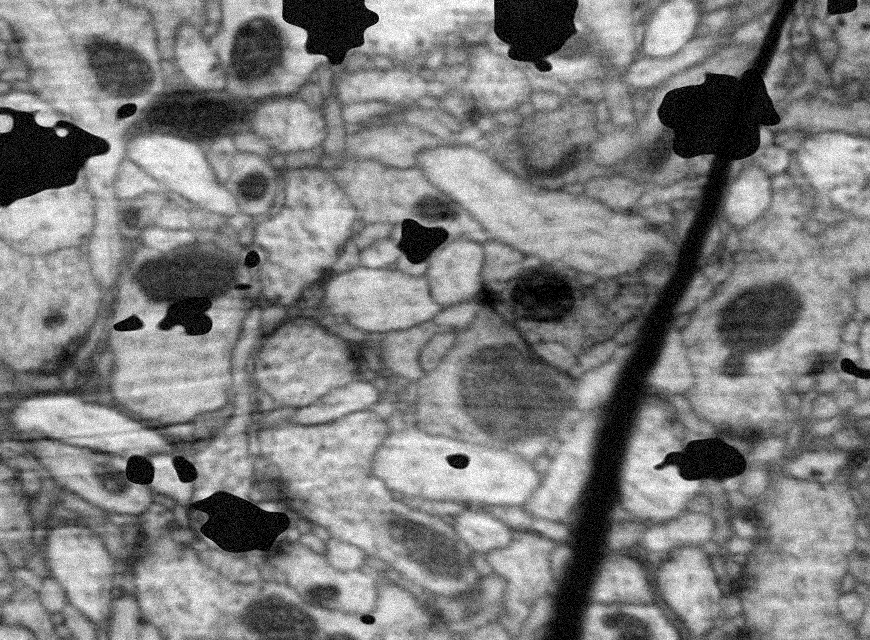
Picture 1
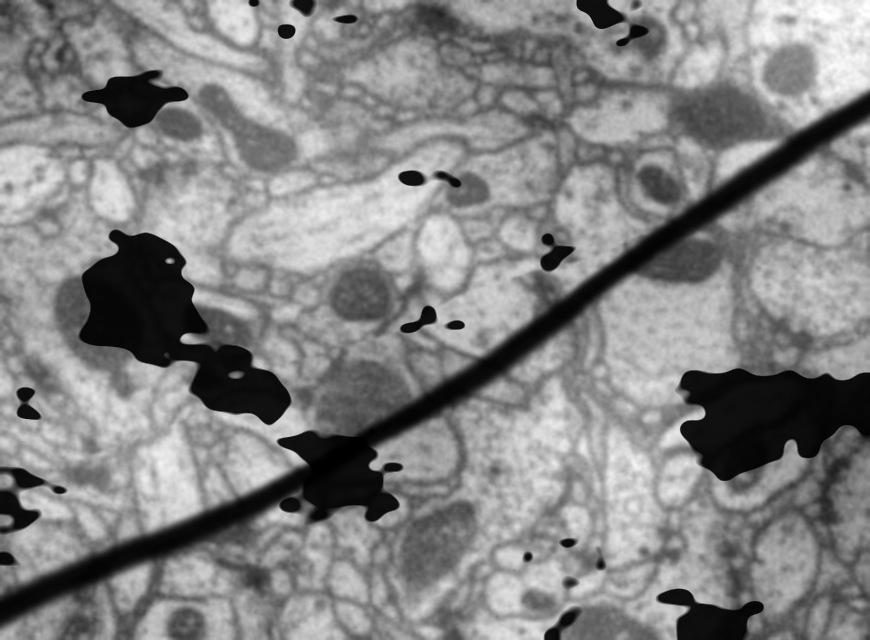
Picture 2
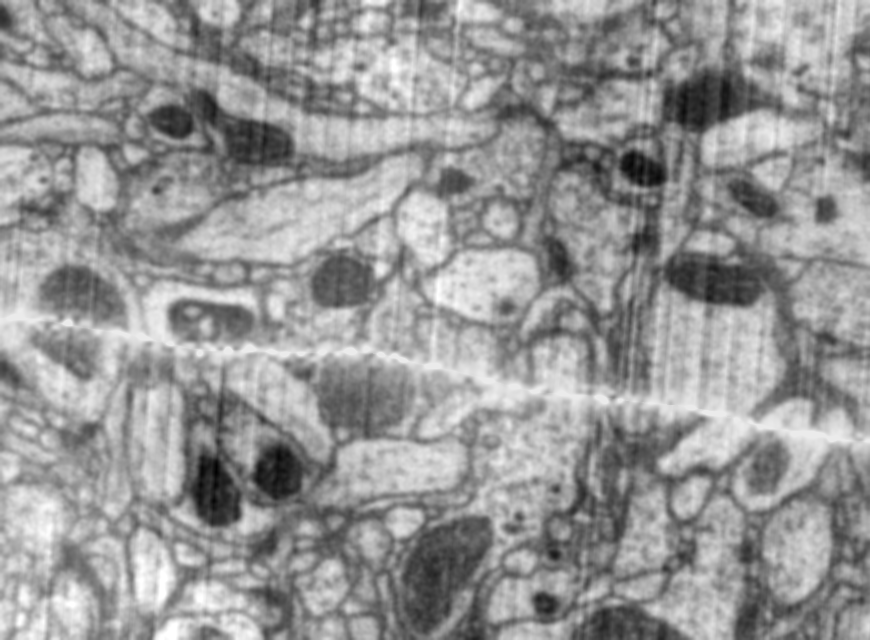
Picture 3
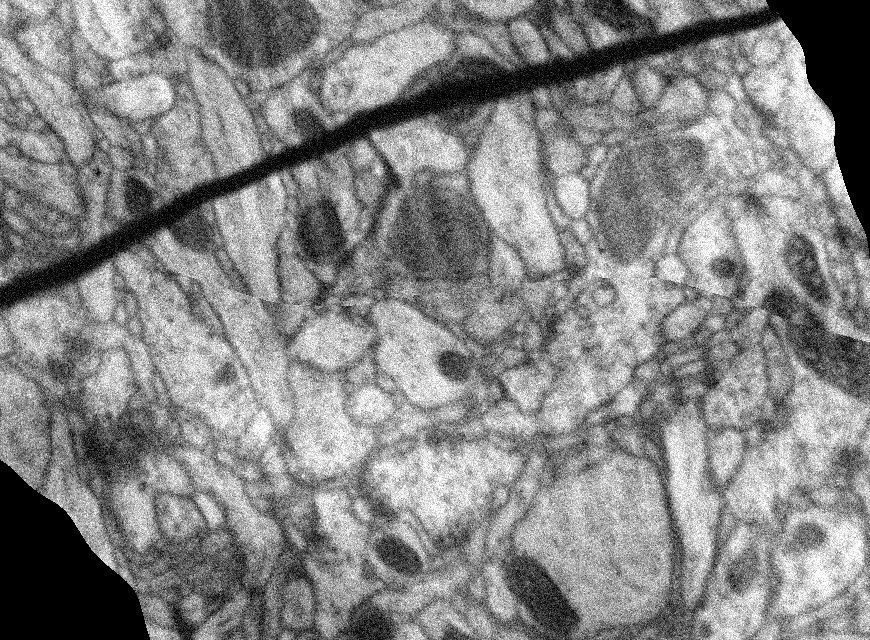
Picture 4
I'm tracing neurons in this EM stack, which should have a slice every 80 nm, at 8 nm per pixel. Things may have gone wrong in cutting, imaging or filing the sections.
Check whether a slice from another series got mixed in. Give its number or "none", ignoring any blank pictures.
none

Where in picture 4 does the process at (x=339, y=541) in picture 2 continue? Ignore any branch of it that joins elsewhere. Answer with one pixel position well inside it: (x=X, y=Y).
(x=565, y=154)

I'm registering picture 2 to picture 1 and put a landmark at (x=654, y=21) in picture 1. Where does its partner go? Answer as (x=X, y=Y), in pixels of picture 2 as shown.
(x=253, y=16)

